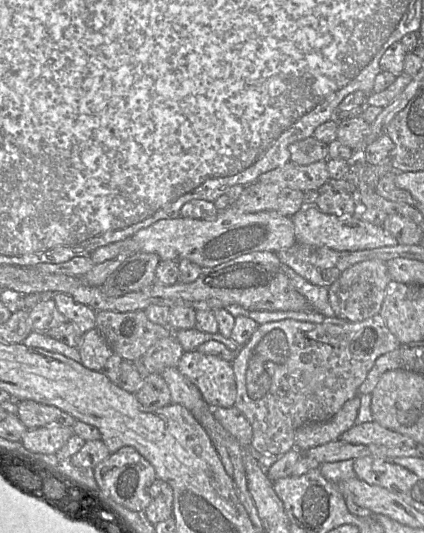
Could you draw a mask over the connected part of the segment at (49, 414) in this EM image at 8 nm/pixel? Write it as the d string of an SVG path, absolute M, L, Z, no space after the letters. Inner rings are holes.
M32 400L17 401L18 417L27 429L48 425L73 427L77 421L73 416L57 407L41 404Z

